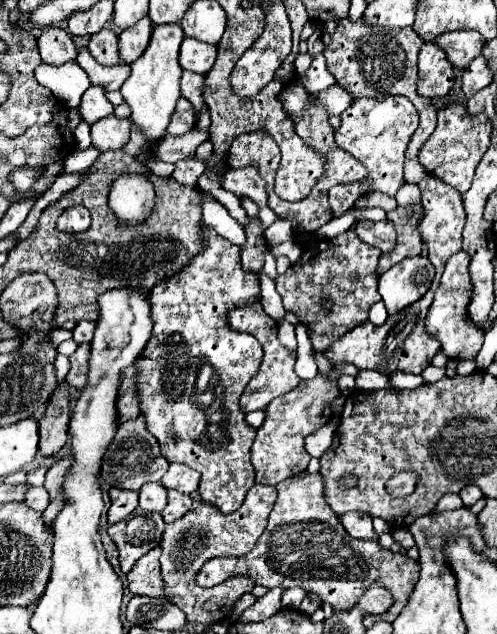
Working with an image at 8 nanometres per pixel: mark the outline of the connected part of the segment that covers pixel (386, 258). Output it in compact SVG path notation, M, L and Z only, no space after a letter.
M412 205L412 207L398 207L394 211L388 211L386 217L394 223L396 233L398 233L398 243L394 247L394 251L390 253L382 253L380 255L380 263L378 263L378 273L382 275L384 271L388 271L392 265L400 263L406 257L414 257L420 255L422 251L422 237L420 237L420 217L424 215L424 211L420 209L420 205Z

